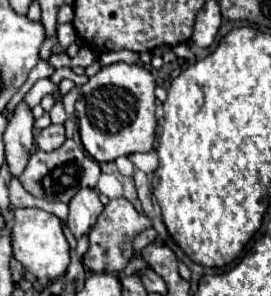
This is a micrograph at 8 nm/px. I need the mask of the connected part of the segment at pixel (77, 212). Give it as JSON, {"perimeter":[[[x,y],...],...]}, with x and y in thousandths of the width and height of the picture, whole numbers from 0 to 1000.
{"perimeter":[[[295,635],[258,676],[258,730],[251,730],[258,784],[280,804],[325,791],[369,716],[376,716],[376,682],[362,669],[362,649],[347,635]]]}

